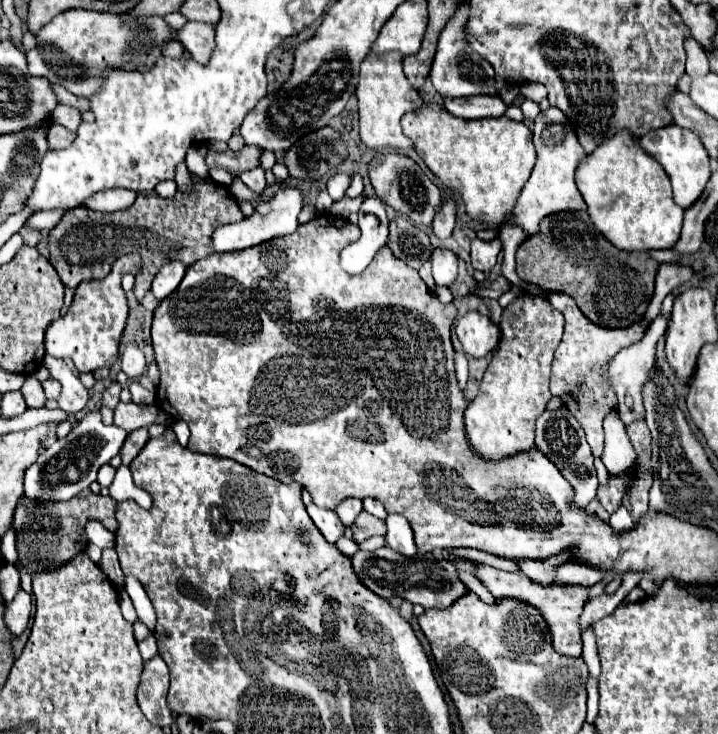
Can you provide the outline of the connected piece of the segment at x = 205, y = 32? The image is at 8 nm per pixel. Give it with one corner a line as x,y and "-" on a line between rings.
188,22
184,28
178,30
178,40
186,46
192,58
200,64
208,64
214,52
214,26
202,22

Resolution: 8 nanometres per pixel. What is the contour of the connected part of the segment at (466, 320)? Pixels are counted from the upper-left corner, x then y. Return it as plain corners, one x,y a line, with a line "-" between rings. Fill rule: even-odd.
466,312
456,324
456,336
462,342
464,352
474,358
492,352
502,338
500,328
480,312

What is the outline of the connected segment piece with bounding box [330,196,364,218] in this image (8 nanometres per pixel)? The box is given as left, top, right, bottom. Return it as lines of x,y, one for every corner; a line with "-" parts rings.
358,196
358,198
342,198
340,202
334,202
334,204
332,204
330,212
346,218
348,214
358,212
358,208
362,206
362,202
364,202
364,198
362,198
362,196

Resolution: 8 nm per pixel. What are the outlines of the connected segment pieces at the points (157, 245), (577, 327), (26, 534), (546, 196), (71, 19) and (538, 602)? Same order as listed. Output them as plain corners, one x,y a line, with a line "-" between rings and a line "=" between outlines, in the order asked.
194,176
192,180
192,196
184,196
180,190
174,198
140,194
130,208
112,214
88,210
84,206
66,212
58,226
50,230
48,238
50,262
56,268
64,286
74,290
84,280
104,278
118,256
138,252
142,256
144,268
136,276
136,298
144,298
144,294
150,290
154,276
164,264
180,260
182,264
190,266
196,260
206,258
212,252
214,230
222,224
240,222
244,214
236,198
224,184
202,180
198,176
=
552,292
552,294
548,294
548,300
566,318
564,336
554,354
550,392
552,392
552,396
558,396
564,402
564,406
572,412
572,416
576,420
580,420
580,426
586,430
586,440
588,440
594,456
600,458
600,454
604,450
602,422
608,414
618,414
618,398
610,386
606,366
608,366
610,358
614,358
622,348
636,344
638,338
642,338
646,334
648,322
642,318
640,322
634,322
632,326
626,326
626,328
600,328
580,312
576,302
568,294
=
90,488
82,490
68,502
38,502
32,498
20,498
16,512
14,512
14,530
16,530
16,548
18,548
18,562
16,568
24,568
28,574
38,574
42,570
56,570
82,554
88,546
88,540
74,540
74,532
82,538
86,524
90,520
98,520
104,524
106,530
115,533
118,528
114,510
117,502
110,496
94,494
=
550,106
548,110
540,112
540,116
534,120
534,146
538,160
534,164
532,176
524,190
518,196
516,206
512,208
512,216
504,224
508,226
520,226
526,236
538,234
540,222
546,216
558,214
558,212
578,212
586,210
586,204
574,184
574,170
578,162
586,156
584,148
578,142
576,132
572,130
568,118
562,114
562,110
=
66,10
48,22
36,40
36,50
26,54
30,74
44,76
52,84
60,84
68,92
88,98
100,90
108,68
148,72
162,56
162,46
176,40
176,30
162,16
140,16
136,22
124,22
122,14
=
474,562
474,566
476,566
476,578
492,592
494,598
518,598
518,600
524,600
532,606
538,606
538,610
542,610
542,616
546,618
550,632
552,632
554,648
560,654
564,654
564,656
580,656
582,654
580,614
582,614
584,604
588,602
590,588
570,586
570,584
554,584
554,582
548,586
542,586
542,584
530,580
522,572
502,572
502,570
496,570
496,568
480,564
480,562

